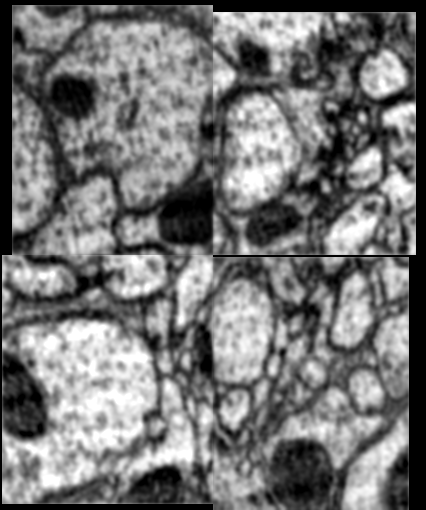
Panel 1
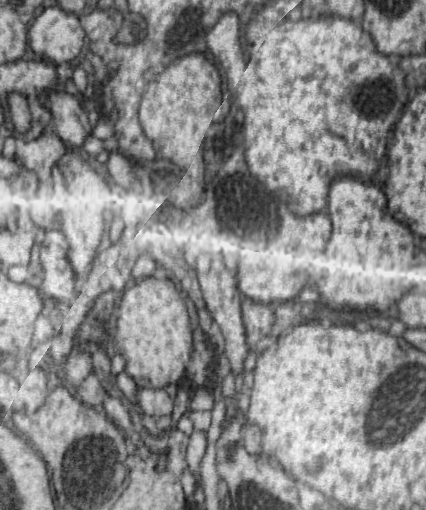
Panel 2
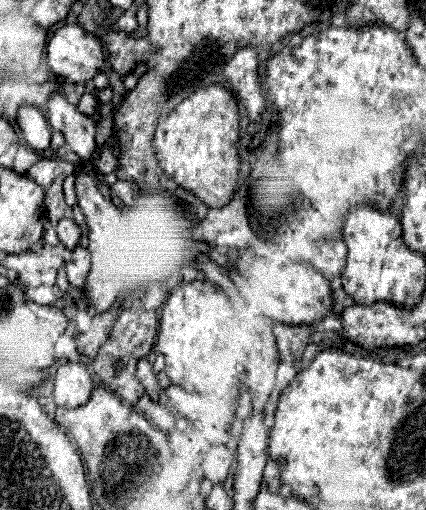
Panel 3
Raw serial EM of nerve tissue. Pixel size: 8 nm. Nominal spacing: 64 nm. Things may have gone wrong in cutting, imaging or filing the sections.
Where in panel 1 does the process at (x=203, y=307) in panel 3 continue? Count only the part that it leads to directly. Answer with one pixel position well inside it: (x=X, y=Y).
(x=238, y=329)

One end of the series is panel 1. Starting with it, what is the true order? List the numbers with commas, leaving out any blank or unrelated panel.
1, 2, 3

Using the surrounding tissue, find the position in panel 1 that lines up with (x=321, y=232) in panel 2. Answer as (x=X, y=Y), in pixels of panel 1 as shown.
(x=122, y=232)

